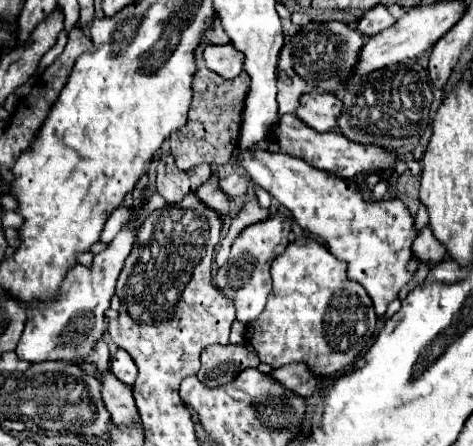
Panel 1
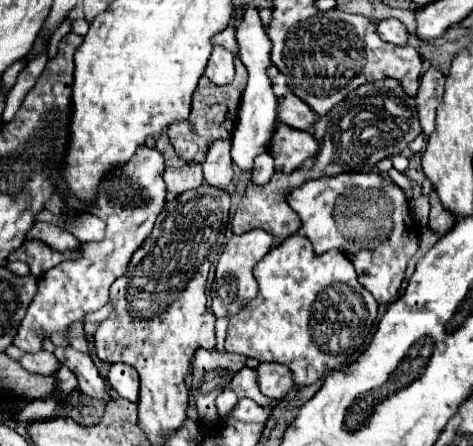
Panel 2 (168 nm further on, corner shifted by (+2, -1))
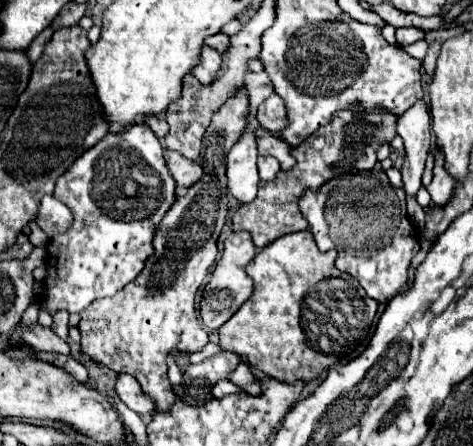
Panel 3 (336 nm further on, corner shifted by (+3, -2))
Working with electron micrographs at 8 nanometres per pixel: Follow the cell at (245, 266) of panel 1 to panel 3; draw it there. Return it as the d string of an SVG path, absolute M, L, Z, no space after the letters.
M232 232L224 240L224 252L218 260L210 282L204 286L204 294L200 300L200 320L206 326L206 330L218 330L240 306L246 302L252 294L252 280L246 274L246 264L254 258L256 250L248 236L248 232Z

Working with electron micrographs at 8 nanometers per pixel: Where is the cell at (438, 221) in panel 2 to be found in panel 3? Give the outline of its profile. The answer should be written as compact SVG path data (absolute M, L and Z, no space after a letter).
M436 148L434 150L434 180L428 186L428 192L432 196L432 202L436 206L444 206L450 200L454 188L456 188L456 180L446 172L446 168L444 168L444 156Z

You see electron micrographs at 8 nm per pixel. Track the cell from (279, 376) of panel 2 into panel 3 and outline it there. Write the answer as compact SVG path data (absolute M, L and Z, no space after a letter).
M244 362L238 364L238 368L232 372L232 376L228 376L228 380L232 380L238 388L242 388L248 394L260 394L260 382L252 374L250 366Z

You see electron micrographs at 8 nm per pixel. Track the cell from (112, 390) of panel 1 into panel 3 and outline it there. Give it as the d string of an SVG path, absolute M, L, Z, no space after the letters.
M40 324L32 328L24 328L22 338L26 340L26 344L32 344L34 350L54 350L60 354L70 354L68 344L62 338L58 338L50 328L44 328Z

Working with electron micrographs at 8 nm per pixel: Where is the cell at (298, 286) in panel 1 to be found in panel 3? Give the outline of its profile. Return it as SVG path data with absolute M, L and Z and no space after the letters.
M308 230L282 236L280 240L268 244L268 248L262 248L246 268L248 276L254 280L254 292L218 330L220 348L236 352L238 356L246 356L254 370L284 382L310 382L338 362L358 356L370 342L370 330L378 304L366 296L364 288L356 284L356 278L348 278L336 270L334 258L336 250L320 252Z

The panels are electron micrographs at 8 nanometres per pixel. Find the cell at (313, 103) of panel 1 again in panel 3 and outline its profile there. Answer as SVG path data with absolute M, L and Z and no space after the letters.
M272 94L270 98L266 98L256 112L256 120L262 128L268 128L270 132L280 132L282 128L286 128L288 120L286 120L286 110L284 110L284 102L278 94Z

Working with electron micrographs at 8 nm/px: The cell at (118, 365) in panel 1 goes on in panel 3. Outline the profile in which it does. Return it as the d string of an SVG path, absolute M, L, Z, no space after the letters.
M120 374L118 382L116 382L116 390L118 390L118 396L122 398L122 402L130 410L134 410L138 414L152 414L156 410L154 402L150 400L148 394L144 394L144 390L140 388L140 382L134 376Z

